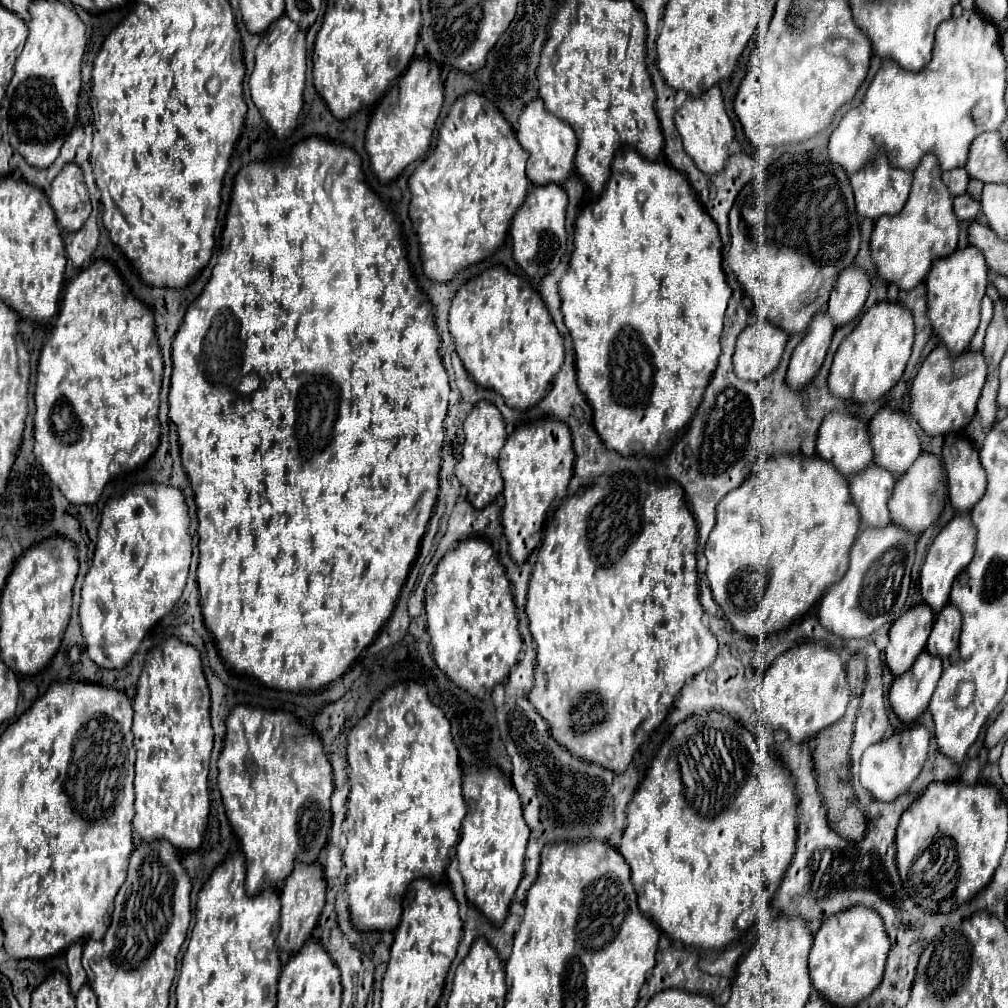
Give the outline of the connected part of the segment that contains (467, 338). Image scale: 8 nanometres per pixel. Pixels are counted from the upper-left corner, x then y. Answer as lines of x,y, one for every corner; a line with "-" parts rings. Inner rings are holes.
493,266
461,286
449,310
449,330
457,338
457,354
469,376
499,392
505,404
519,412
545,398
563,364
563,338
539,292
503,266

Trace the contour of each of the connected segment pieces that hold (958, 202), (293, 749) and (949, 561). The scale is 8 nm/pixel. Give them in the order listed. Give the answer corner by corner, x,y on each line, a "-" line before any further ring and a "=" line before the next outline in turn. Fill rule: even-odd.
961,194
953,198
953,210
959,220
975,220
977,212
981,210
981,204
975,202
969,194
=
235,706
235,710
231,712
229,720
227,720
227,736
225,736
225,746
223,752
219,756
219,792
223,798
223,806
225,806
225,814
229,818
229,824
235,832
235,836
241,842
241,850
245,856
245,864
247,864
247,894
255,896
265,888
277,888
285,882
285,878
293,872
295,864
315,864
319,858
319,852
323,850
323,846
327,844
329,838
329,828
331,828
331,794
333,794
333,774
331,774
331,764
323,752
321,740
307,732
305,728
299,726
299,722
295,720
293,714
287,712
267,712
261,708
251,708
251,706
=
957,514
933,540
933,544
927,552
923,570
921,570
921,578
919,578
921,596
933,612
941,610
941,606
945,606
949,602
951,584
957,578
957,574
971,562
973,552
975,552
975,530
973,530
971,518
969,518
969,514

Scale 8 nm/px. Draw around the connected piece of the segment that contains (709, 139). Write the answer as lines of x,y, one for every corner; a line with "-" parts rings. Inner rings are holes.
713,86
701,98
689,96
685,100
683,108
679,108
675,114
675,126
683,138
685,152
689,154
689,158
695,162
695,166
701,172
715,174
715,172
721,172
725,168
725,162
729,158
727,146
735,140
735,128
733,128
731,118
727,116
725,102
723,102
721,90
717,86

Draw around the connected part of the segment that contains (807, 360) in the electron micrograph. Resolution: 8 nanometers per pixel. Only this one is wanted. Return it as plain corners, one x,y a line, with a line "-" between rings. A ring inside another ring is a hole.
819,312
809,324
805,338
793,350
789,370
787,370
789,388
801,390
815,378
829,350
833,332
835,332
835,324
827,316
827,312

